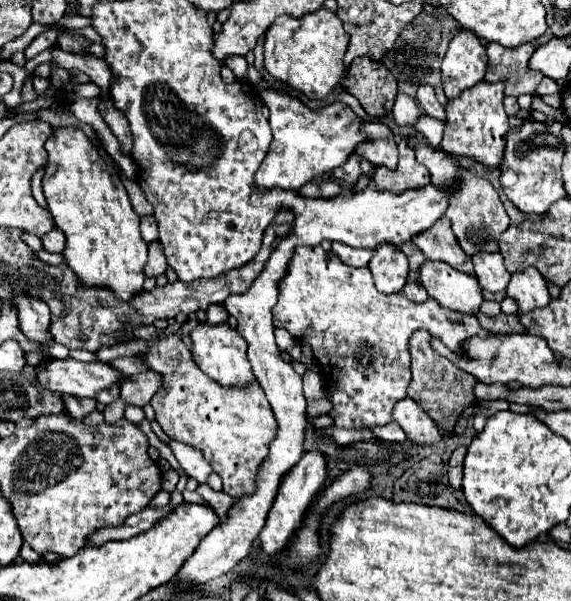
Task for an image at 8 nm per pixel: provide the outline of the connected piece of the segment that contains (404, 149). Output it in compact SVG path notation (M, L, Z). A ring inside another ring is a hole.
M402 139L398 143L398 167L378 167L374 173L374 185L380 191L394 191L402 193L406 189L424 187L430 183L430 173L424 165L416 161L416 149L408 145L408 139Z

